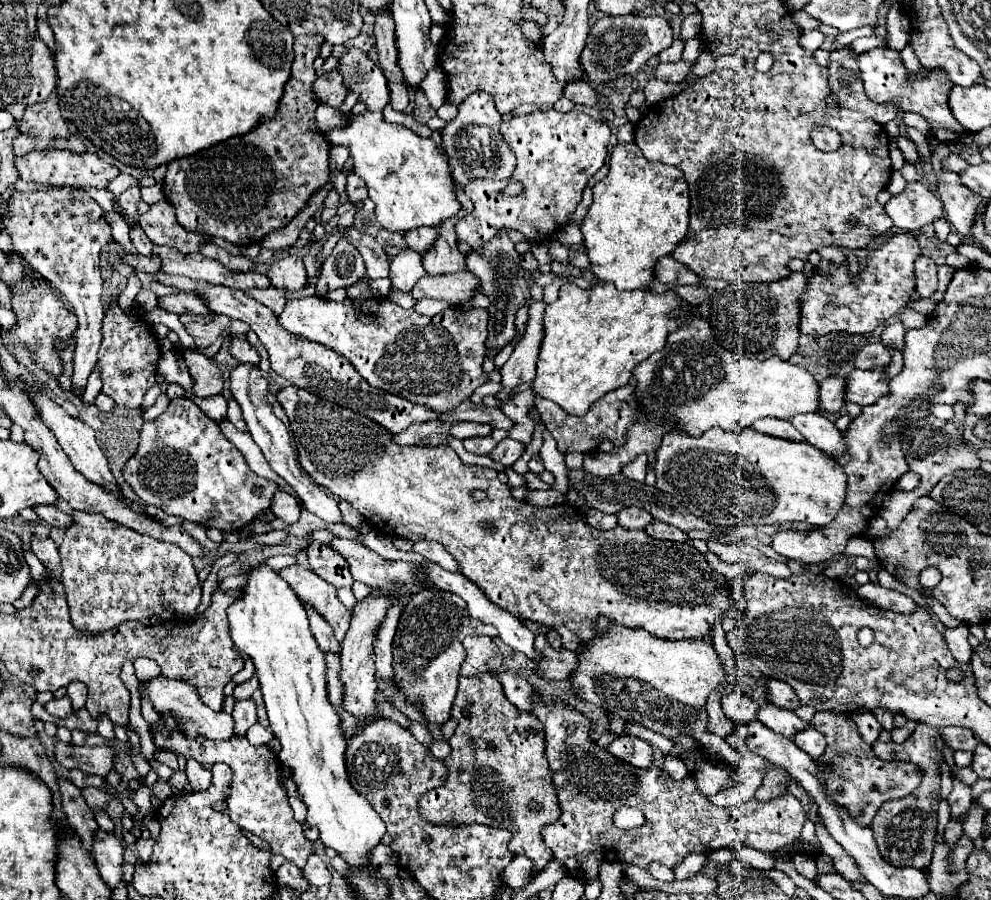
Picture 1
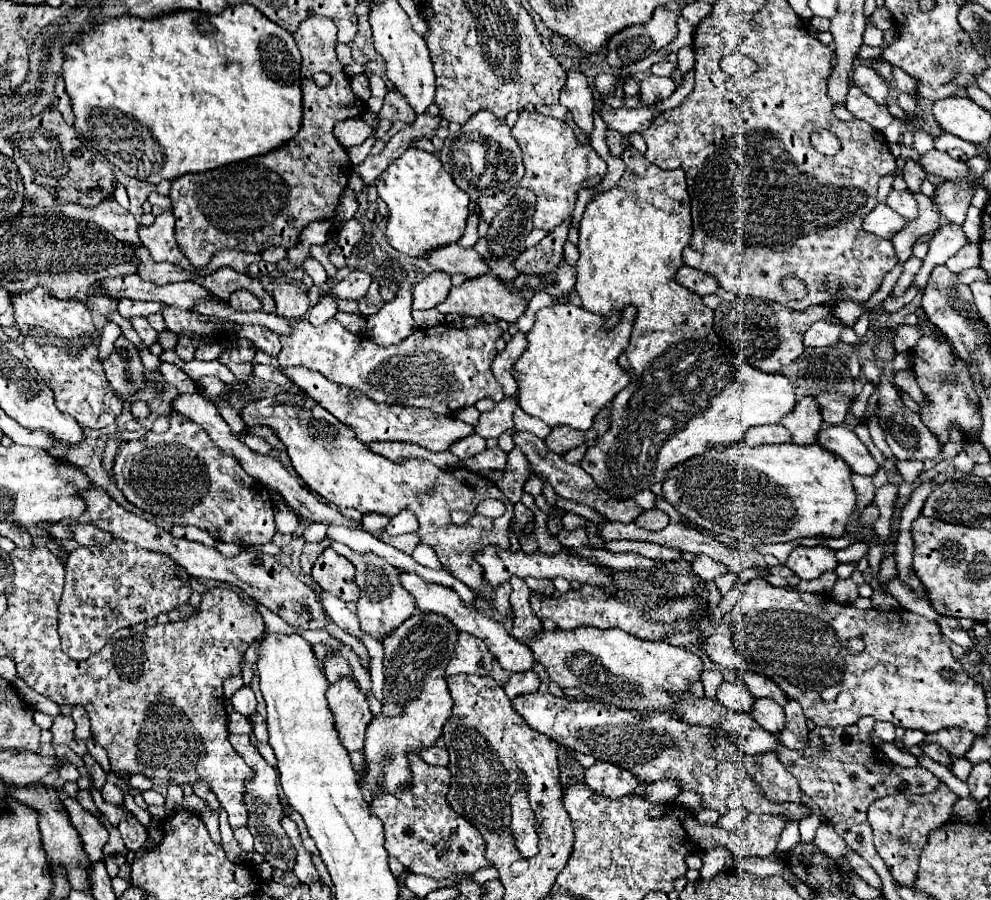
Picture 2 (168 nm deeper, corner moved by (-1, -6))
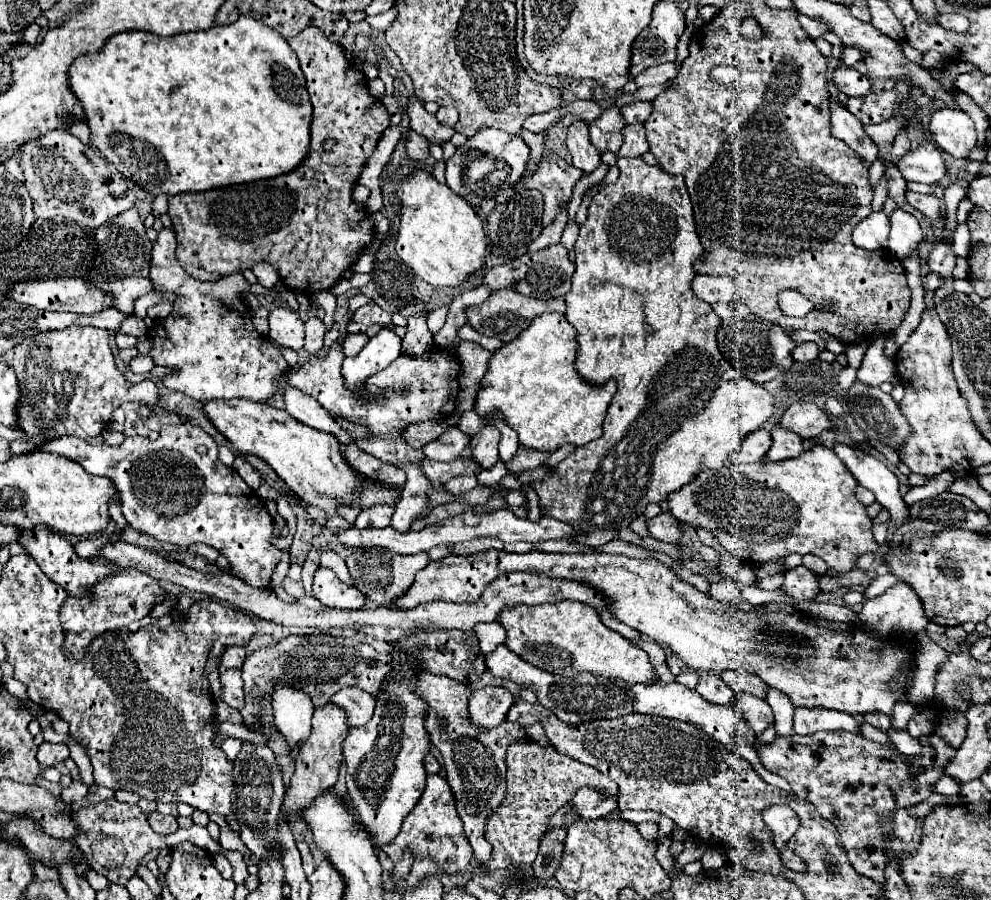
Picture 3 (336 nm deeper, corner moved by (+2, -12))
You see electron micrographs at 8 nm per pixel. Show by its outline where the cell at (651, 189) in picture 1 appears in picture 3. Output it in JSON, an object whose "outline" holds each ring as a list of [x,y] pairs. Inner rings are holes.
{"outline":[[[619,157],[617,167],[621,171],[619,179],[613,185],[607,185],[601,193],[597,193],[591,199],[587,221],[581,227],[579,239],[573,249],[575,251],[573,285],[571,285],[571,291],[565,295],[565,303],[567,303],[565,317],[579,333],[579,351],[577,351],[577,363],[575,363],[577,371],[587,381],[593,381],[593,383],[605,383],[611,377],[617,379],[617,393],[611,399],[611,405],[607,409],[607,415],[603,421],[603,435],[583,447],[577,447],[577,451],[573,455],[569,455],[567,459],[563,459],[557,465],[555,473],[549,475],[545,481],[533,483],[533,489],[539,493],[539,499],[541,499],[539,505],[541,505],[541,509],[545,509],[545,515],[559,519],[559,521],[573,523],[577,529],[577,541],[583,545],[601,545],[601,543],[615,539],[617,531],[621,527],[627,527],[635,517],[639,517],[645,511],[643,507],[647,503],[659,503],[661,499],[667,499],[669,493],[679,491],[685,483],[693,481],[693,477],[699,475],[703,469],[721,469],[723,465],[729,465],[731,463],[729,457],[733,451],[737,451],[741,441],[751,431],[761,429],[775,411],[775,397],[761,385],[751,383],[751,379],[739,375],[739,371],[733,369],[725,361],[725,357],[721,355],[717,341],[715,341],[719,317],[713,313],[711,305],[693,297],[693,291],[691,291],[691,279],[695,277],[693,261],[703,253],[703,247],[701,247],[701,241],[695,231],[693,209],[691,209],[691,201],[687,195],[683,175],[669,175],[655,165],[647,165],[641,157]]]}

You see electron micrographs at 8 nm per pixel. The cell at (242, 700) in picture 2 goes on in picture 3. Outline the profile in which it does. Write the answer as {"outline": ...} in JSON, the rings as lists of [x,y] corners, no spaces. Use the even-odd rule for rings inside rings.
{"outline":[[[227,669],[225,673],[221,673],[221,681],[223,681],[223,701],[229,707],[243,709],[245,707],[245,693],[243,693],[241,671]]]}

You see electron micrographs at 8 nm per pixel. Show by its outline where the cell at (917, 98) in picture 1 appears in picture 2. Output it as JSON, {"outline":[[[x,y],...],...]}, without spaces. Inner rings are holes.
{"outline":[[[868,65],[856,67],[852,73],[852,81],[858,85],[858,89],[862,89],[862,93],[870,95],[874,101],[878,101],[882,105],[888,101],[890,87],[888,87],[886,79],[874,67],[868,67]]]}

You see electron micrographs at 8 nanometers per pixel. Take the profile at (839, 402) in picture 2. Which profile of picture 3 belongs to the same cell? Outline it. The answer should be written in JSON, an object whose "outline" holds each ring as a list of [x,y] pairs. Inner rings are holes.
{"outline":[[[793,403],[785,415],[781,417],[781,427],[787,427],[791,431],[795,431],[797,435],[805,437],[805,439],[813,439],[819,437],[823,431],[833,429],[833,421],[831,417],[815,403]]]}

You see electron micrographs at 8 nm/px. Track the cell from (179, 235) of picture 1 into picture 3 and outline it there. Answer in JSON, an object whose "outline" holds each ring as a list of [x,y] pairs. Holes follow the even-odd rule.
{"outline":[[[165,227],[159,231],[151,251],[151,281],[155,289],[177,295],[171,317],[155,321],[155,327],[149,331],[153,339],[149,355],[155,365],[179,369],[175,375],[165,377],[163,385],[197,401],[235,397],[249,401],[269,399],[275,393],[273,379],[283,375],[287,361],[279,349],[273,349],[273,345],[255,331],[251,311],[241,303],[241,293],[249,291],[251,283],[243,273],[225,275],[219,281],[197,281],[177,263],[175,247],[173,229]]]}

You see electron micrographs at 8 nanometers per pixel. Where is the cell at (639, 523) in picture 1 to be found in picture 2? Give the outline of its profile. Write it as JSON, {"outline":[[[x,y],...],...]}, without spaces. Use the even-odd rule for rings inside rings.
{"outline":[[[650,509],[650,511],[644,511],[644,513],[636,519],[636,523],[638,523],[640,527],[644,527],[644,529],[660,531],[660,529],[664,529],[664,527],[670,523],[670,519],[668,519],[668,515],[666,515],[664,511],[660,511],[660,509]]]}

